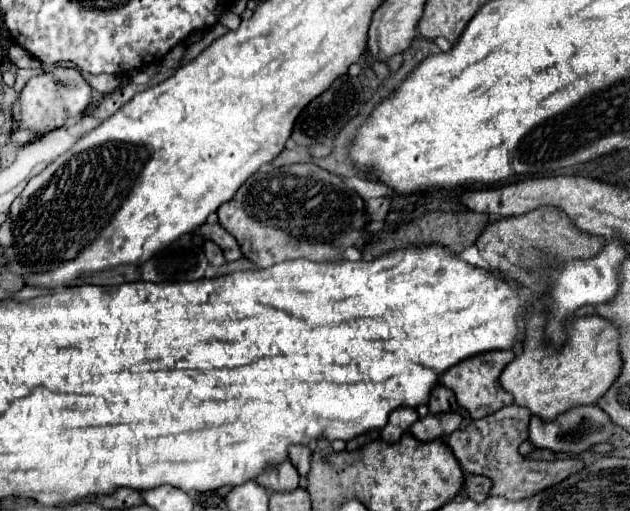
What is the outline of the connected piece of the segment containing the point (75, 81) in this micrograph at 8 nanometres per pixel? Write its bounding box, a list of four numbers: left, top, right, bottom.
[16,68,92,136]

